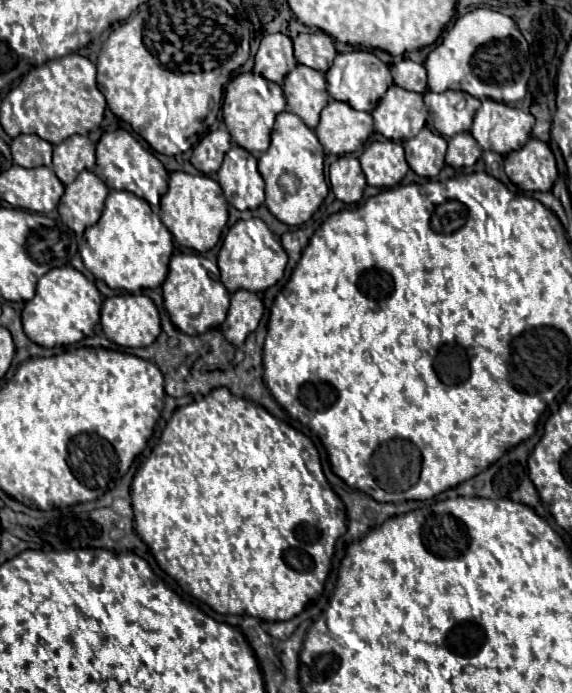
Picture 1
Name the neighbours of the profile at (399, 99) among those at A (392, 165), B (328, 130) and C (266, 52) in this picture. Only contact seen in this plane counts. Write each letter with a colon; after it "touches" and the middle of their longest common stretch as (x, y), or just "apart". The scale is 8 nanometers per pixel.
A: touches (394, 141)
B: touches (373, 121)
C: apart

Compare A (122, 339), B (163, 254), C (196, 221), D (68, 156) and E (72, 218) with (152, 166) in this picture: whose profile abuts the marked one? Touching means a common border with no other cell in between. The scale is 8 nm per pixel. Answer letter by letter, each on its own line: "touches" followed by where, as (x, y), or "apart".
A: apart
B: touches (138, 197)
C: touches (165, 193)
D: touches (95, 157)
E: touches (101, 179)

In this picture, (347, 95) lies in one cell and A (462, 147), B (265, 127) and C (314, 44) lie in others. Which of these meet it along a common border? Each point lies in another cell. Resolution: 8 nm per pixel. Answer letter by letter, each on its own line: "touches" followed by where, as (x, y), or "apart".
A: apart
B: apart
C: touches (331, 63)

